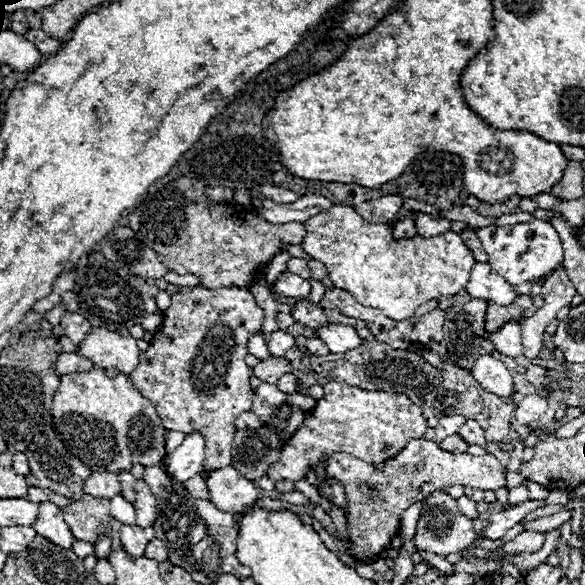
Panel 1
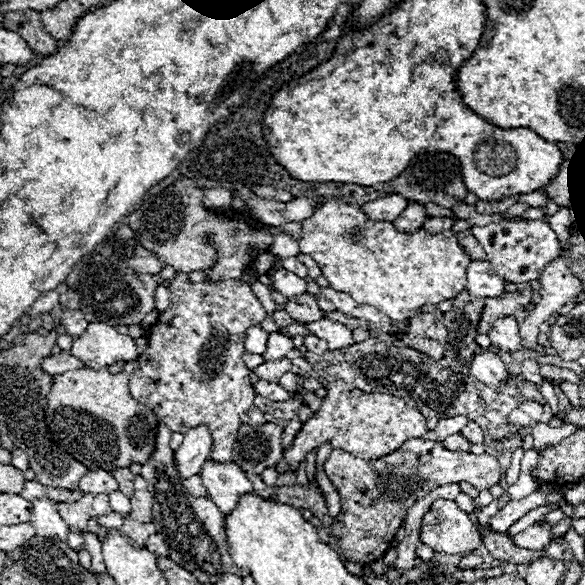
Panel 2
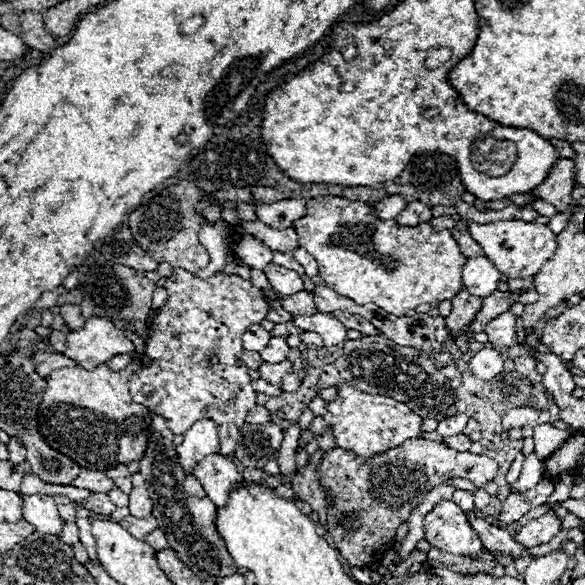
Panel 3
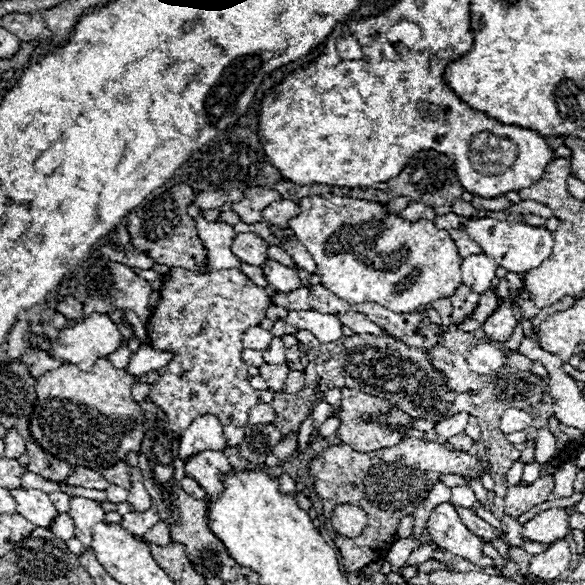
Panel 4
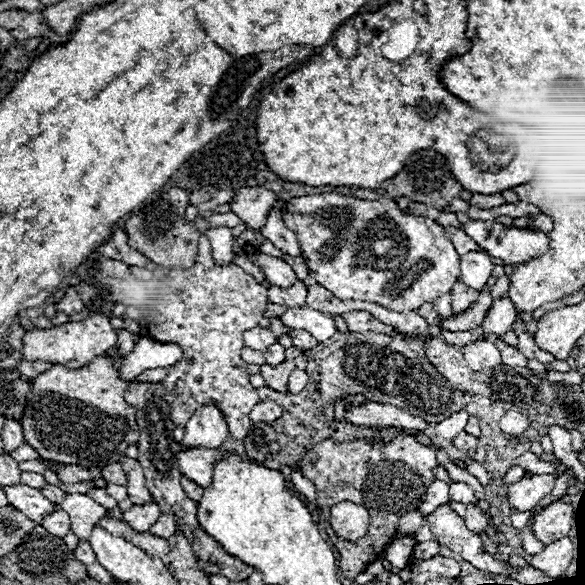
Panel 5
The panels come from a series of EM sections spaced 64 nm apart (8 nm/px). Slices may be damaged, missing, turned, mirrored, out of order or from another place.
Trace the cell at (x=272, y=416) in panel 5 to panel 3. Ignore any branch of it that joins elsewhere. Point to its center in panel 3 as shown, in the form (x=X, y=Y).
(x=258, y=416)

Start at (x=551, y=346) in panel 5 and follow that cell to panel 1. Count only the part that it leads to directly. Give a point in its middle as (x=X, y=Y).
(x=584, y=334)

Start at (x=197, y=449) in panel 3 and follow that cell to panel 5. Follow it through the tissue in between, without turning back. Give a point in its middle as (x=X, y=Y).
(x=208, y=428)

